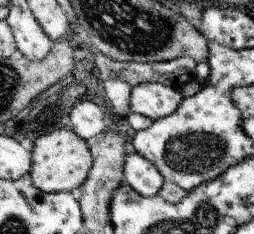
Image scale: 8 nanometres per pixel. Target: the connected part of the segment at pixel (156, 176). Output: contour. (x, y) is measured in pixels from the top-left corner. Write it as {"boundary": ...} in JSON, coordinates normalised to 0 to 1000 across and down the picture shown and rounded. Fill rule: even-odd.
{"boundary":[[[524,637],[500,658],[484,761],[496,786],[571,842],[622,833],[650,774],[610,701]]]}

